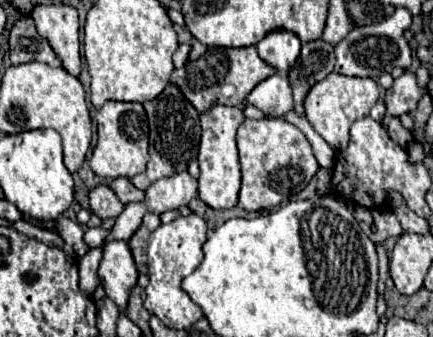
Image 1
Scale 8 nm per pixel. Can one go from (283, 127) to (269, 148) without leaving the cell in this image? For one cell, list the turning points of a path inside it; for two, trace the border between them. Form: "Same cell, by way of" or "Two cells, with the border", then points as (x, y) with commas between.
Same cell, by way of (272, 142)

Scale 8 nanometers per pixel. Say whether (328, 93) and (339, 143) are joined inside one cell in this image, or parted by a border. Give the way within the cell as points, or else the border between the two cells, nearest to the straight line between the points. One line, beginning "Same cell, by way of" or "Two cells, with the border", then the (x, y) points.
Same cell, by way of (329, 119)

